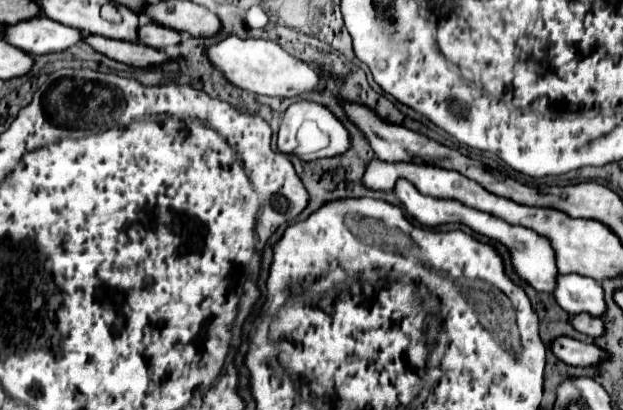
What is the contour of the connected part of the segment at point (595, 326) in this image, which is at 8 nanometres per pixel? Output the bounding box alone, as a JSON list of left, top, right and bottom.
[569,313,603,337]

